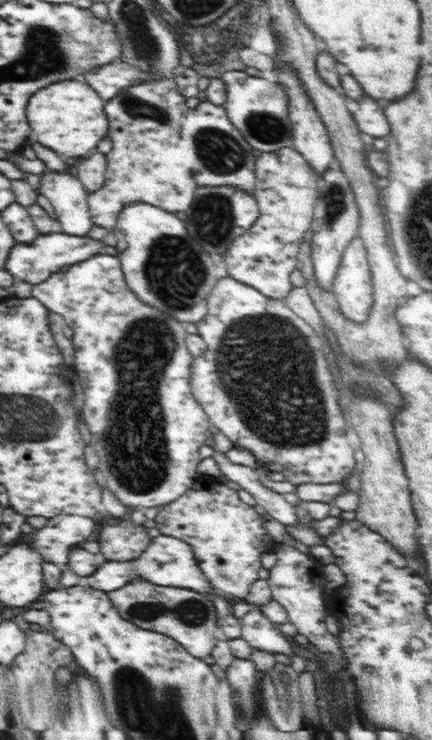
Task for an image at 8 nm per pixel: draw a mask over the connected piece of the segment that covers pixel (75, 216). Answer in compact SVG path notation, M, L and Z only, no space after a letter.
M44 172L40 182L40 194L54 207L60 232L72 236L84 236L95 224L89 211L88 192L76 174Z

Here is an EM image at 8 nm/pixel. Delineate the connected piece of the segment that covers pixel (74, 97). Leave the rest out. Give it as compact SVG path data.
M78 79L62 80L34 92L26 106L26 118L34 132L34 142L70 158L85 157L95 152L98 142L108 134L104 102L90 85Z

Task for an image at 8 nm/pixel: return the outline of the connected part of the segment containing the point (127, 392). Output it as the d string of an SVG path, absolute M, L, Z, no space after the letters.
M98 254L84 260L83 262L71 265L66 272L55 272L51 274L44 282L32 285L31 296L37 298L49 311L56 312L63 316L65 322L74 332L71 338L72 346L74 346L74 366L76 366L76 374L80 378L80 384L84 388L84 416L90 424L90 432L96 440L102 440L106 444L106 450L110 450L110 458L104 458L104 467L100 472L106 480L106 488L114 493L114 496L120 500L120 504L124 506L145 506L146 508L154 508L154 506L164 506L170 504L173 500L180 498L198 478L196 468L203 459L200 457L199 448L206 440L206 432L211 430L212 424L206 411L202 408L190 389L190 366L192 366L192 355L188 354L186 346L187 332L181 322L172 318L165 312L160 312L156 308L140 300L132 289L128 286L120 260L117 256L109 256Z

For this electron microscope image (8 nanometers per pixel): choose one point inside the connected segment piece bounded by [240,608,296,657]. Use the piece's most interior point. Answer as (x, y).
(258, 631)

